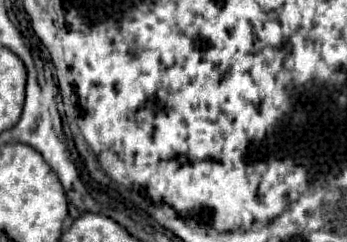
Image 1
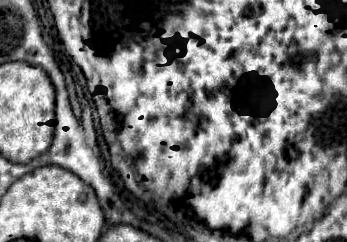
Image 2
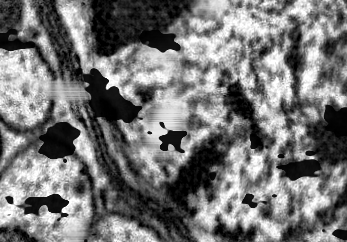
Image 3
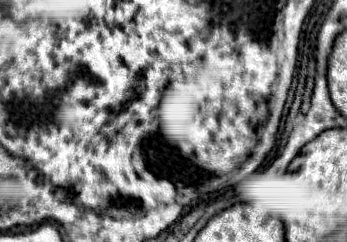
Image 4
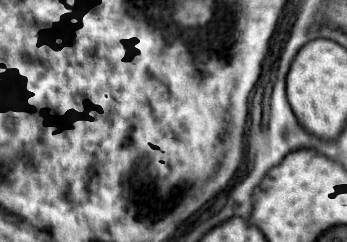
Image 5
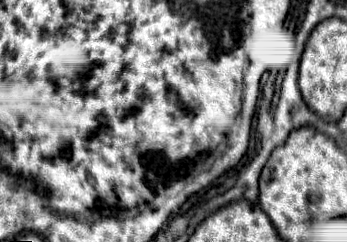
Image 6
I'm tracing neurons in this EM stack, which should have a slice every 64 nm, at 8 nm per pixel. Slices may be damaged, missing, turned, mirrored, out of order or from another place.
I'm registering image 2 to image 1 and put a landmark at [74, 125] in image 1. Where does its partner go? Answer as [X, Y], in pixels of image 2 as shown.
[108, 138]

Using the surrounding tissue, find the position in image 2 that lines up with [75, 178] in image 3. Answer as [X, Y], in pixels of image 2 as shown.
[80, 193]

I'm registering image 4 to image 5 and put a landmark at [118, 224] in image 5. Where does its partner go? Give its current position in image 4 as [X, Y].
[135, 176]

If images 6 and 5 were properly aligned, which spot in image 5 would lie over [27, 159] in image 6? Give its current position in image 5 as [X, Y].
[28, 201]

